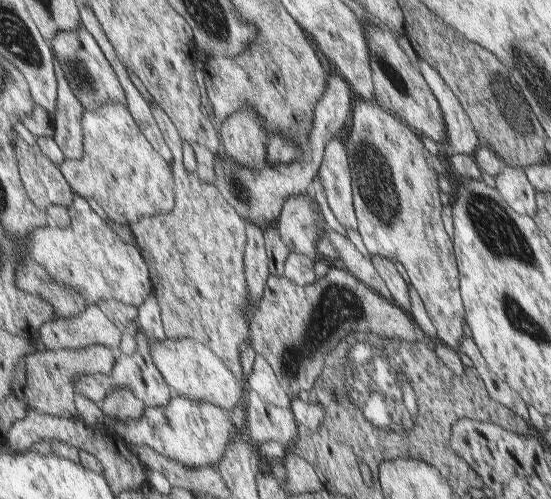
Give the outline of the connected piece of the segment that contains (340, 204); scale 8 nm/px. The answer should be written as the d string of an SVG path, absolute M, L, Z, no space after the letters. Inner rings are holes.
M337 136L326 143L317 176L322 181L327 203L334 218L349 231L356 230L357 220L351 191L352 169L345 146Z

